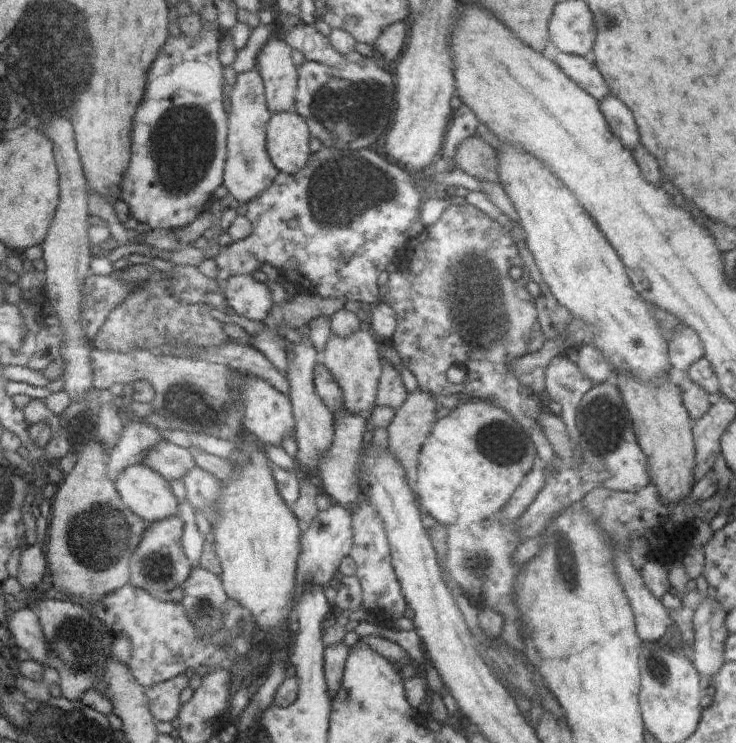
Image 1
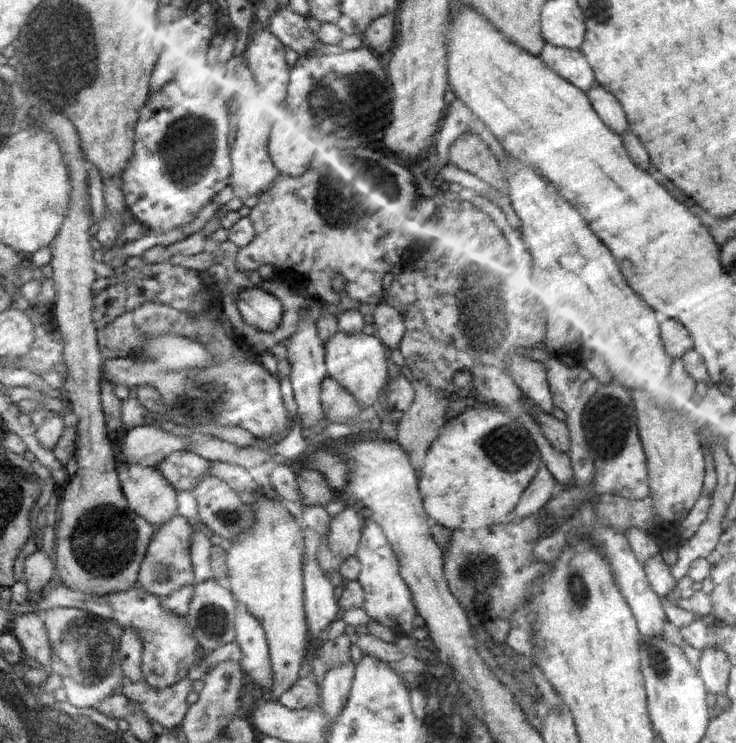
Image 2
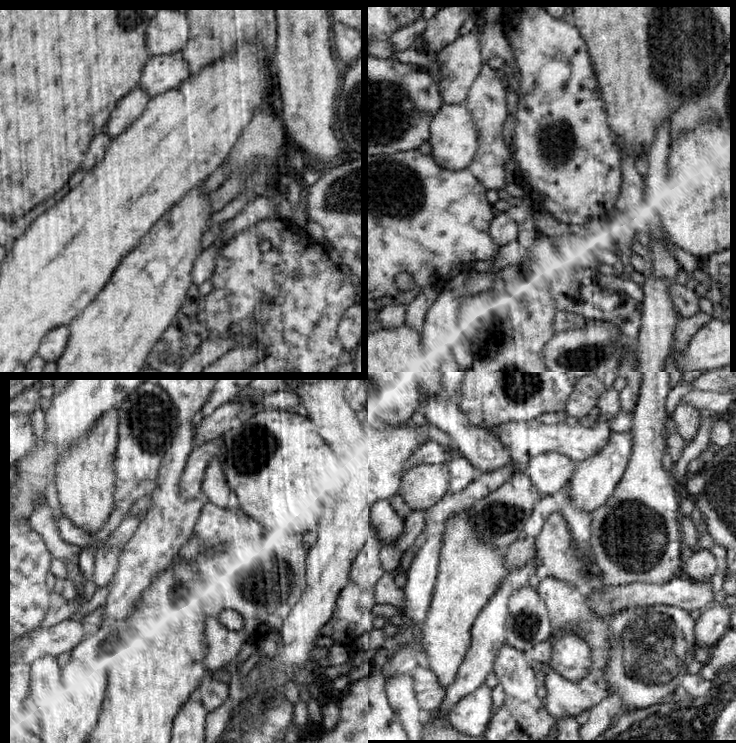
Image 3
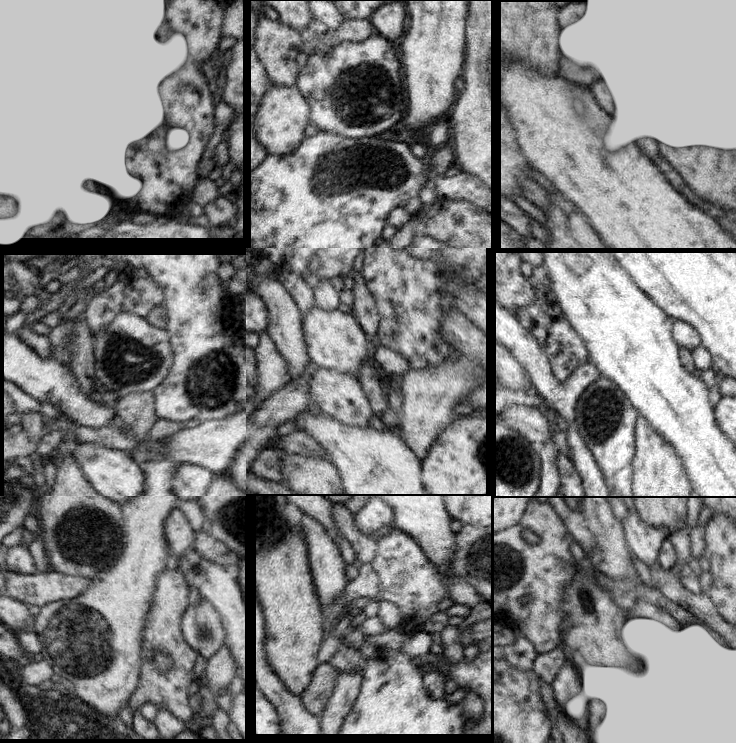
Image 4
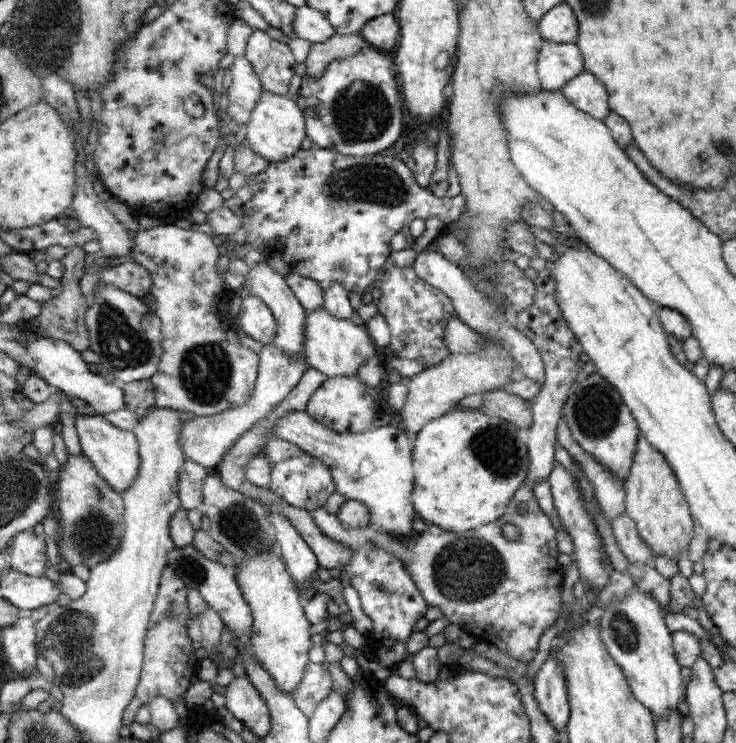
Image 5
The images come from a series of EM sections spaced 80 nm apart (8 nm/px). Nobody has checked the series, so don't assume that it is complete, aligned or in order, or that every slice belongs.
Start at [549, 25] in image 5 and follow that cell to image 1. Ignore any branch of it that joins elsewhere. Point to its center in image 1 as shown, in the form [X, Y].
[573, 30]

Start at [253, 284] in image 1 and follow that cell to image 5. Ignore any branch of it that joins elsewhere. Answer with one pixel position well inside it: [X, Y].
[257, 320]

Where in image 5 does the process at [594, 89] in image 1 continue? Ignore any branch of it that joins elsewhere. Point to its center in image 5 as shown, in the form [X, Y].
[558, 64]

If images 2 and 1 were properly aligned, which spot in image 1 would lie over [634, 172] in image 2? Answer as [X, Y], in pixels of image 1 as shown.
[641, 177]

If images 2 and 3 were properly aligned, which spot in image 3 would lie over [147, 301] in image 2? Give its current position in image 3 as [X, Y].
[583, 307]

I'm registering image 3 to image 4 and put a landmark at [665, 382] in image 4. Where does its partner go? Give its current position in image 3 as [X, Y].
[88, 389]

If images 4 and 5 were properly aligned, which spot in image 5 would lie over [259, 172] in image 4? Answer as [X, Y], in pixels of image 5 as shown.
[258, 180]

